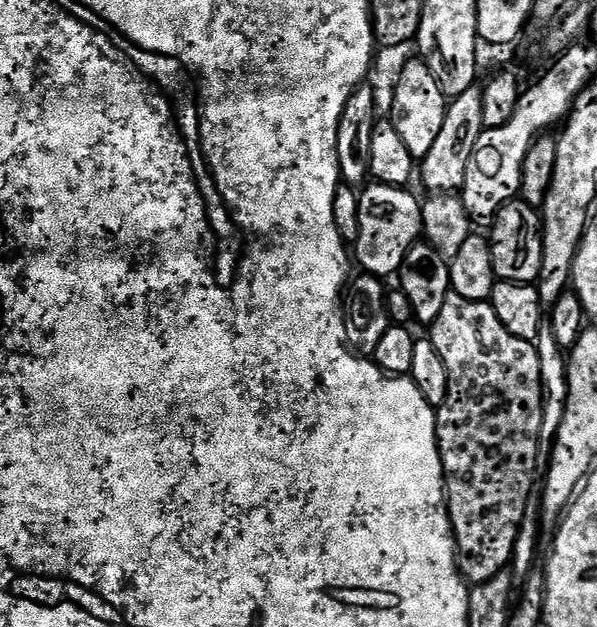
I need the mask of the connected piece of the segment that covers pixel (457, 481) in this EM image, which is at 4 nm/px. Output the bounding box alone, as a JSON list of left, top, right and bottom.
[427,294,543,585]

